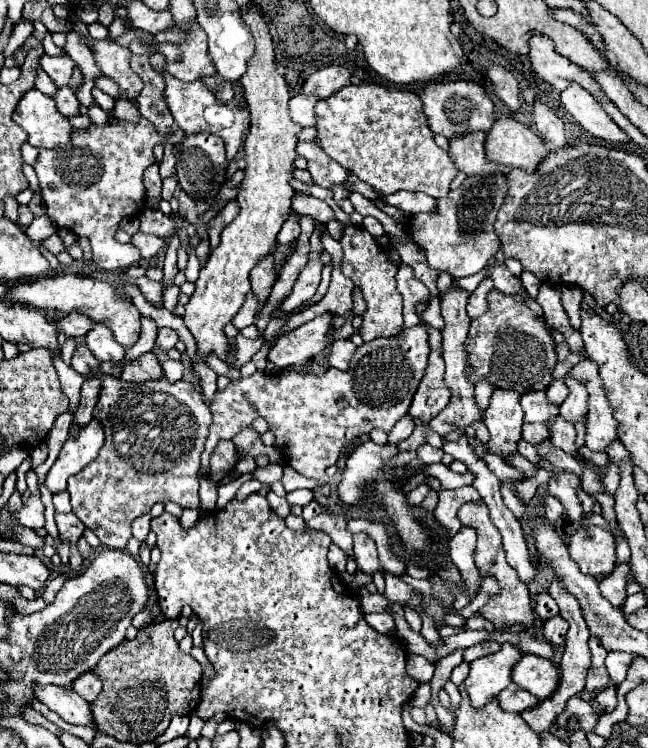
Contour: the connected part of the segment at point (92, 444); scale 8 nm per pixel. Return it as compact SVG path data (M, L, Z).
M95 418L75 438L67 438L57 462L53 464L45 480L45 486L51 490L51 494L63 492L67 488L67 478L91 464L103 448L103 442L105 432L101 428L101 422Z

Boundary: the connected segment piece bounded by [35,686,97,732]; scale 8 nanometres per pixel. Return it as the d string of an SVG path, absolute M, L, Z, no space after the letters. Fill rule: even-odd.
M35 686L37 700L43 702L49 710L57 712L65 722L77 724L77 726L89 726L97 732L91 706L85 702L81 696L77 696L71 688L61 688L61 686Z

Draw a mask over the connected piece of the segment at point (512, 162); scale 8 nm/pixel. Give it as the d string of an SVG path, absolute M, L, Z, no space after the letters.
M499 118L485 138L487 158L509 166L533 170L549 154L545 142L515 118Z

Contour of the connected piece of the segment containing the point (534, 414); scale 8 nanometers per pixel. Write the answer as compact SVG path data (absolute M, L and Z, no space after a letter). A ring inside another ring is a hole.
M527 392L521 396L525 422L549 422L559 416L559 406L549 404L545 392Z

